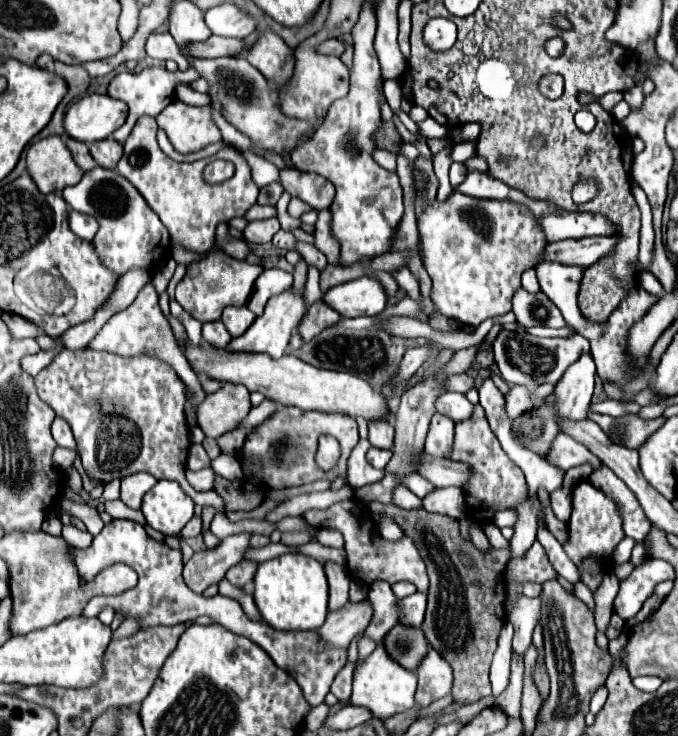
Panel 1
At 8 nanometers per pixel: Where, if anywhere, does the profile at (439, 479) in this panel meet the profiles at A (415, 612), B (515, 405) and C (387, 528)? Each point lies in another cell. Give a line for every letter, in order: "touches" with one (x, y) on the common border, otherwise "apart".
A: apart
B: apart
C: apart

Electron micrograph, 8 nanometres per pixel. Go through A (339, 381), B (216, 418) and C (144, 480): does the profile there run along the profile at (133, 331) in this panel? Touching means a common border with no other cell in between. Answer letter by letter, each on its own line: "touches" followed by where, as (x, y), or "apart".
A: touches (187, 359)
B: touches (197, 408)
C: apart

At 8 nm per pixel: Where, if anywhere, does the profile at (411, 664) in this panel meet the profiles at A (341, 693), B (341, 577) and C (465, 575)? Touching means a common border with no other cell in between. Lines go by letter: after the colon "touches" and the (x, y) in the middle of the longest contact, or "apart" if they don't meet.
A: apart
B: apart
C: touches (425, 636)

